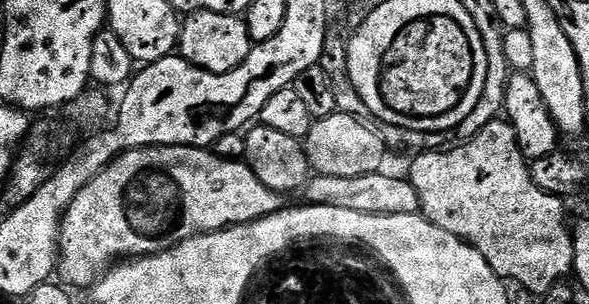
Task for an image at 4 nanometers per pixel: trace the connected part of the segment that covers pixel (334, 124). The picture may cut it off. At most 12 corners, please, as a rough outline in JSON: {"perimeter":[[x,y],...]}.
{"perimeter":[[350,115],[315,121],[306,159],[319,175],[358,177],[383,166],[381,134]]}

